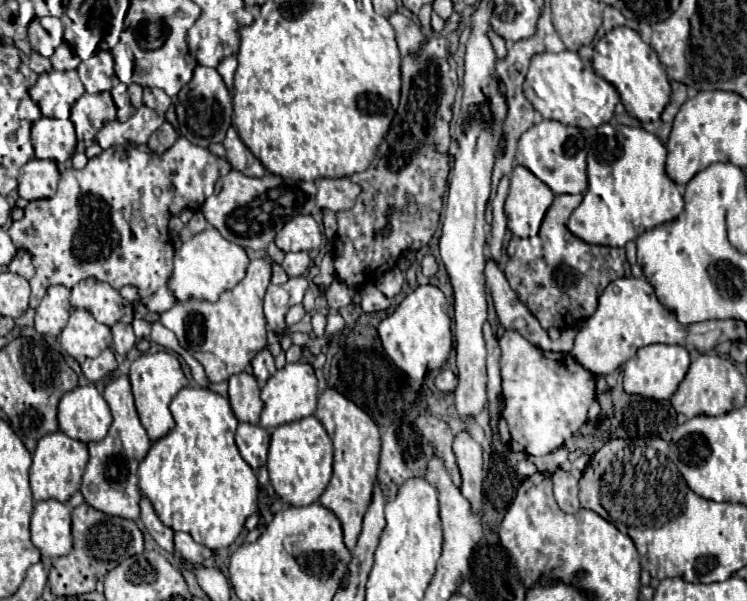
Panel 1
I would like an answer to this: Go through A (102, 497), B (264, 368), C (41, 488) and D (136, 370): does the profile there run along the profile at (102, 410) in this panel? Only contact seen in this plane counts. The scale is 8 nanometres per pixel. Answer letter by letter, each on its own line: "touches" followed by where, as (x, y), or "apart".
A: touches (111, 421)
B: apart
C: touches (71, 437)
D: apart

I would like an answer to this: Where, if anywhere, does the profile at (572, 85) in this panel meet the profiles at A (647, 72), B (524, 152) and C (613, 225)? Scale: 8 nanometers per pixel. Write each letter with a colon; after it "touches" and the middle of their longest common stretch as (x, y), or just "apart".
A: touches (606, 80)
B: touches (563, 124)
C: touches (603, 123)

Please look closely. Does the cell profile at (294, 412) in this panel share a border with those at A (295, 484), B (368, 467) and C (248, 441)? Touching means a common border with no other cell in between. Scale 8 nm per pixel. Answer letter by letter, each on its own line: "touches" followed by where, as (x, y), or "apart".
A: touches (292, 422)
B: touches (316, 404)
C: touches (263, 427)

